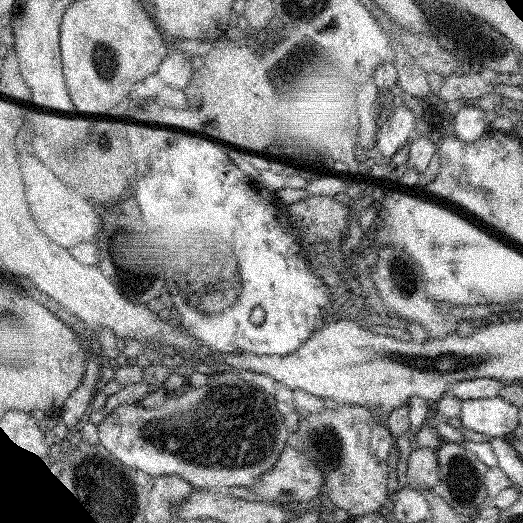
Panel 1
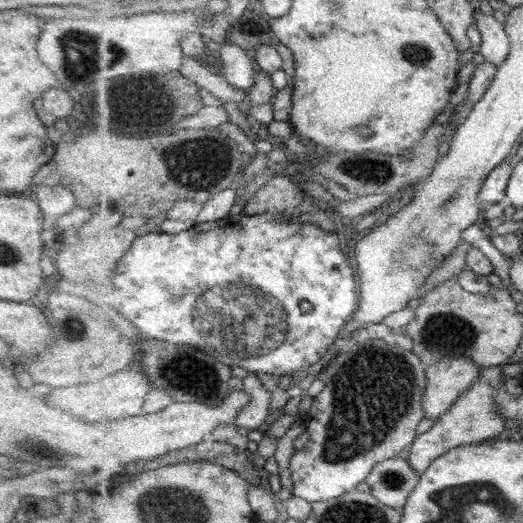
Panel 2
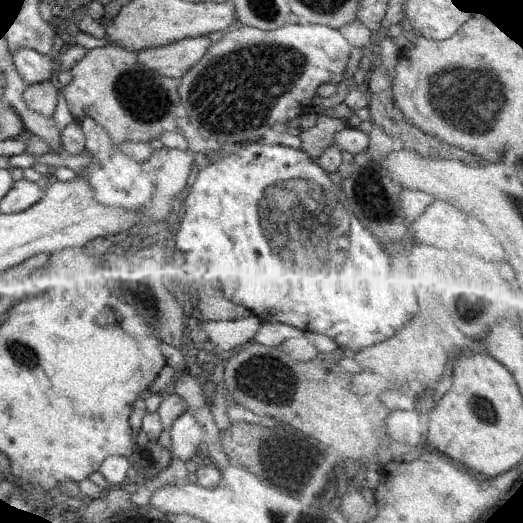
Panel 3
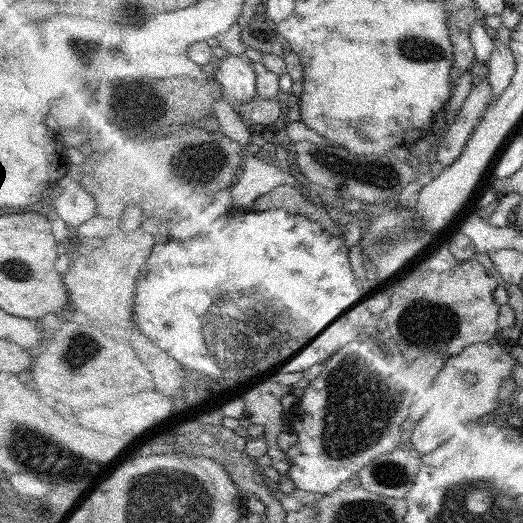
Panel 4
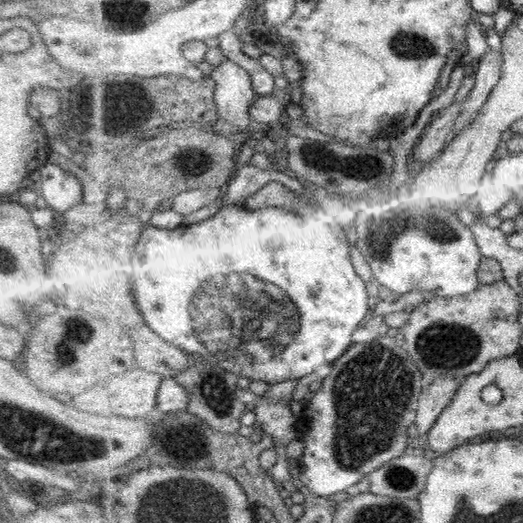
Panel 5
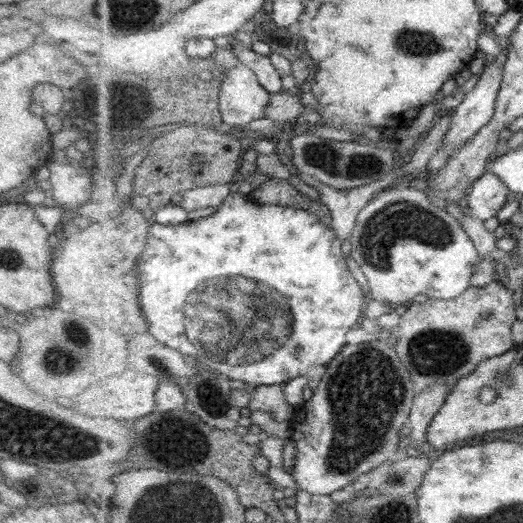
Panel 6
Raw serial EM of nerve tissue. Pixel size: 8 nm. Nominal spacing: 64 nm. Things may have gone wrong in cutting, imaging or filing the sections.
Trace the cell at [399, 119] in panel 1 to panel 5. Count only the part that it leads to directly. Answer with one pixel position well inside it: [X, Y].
[234, 92]

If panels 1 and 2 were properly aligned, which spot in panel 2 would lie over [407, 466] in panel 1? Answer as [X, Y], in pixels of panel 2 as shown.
[516, 279]

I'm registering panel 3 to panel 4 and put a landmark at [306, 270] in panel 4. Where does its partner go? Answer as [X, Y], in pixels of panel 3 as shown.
[221, 234]

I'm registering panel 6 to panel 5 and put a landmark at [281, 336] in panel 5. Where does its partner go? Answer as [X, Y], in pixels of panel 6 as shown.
[275, 337]

